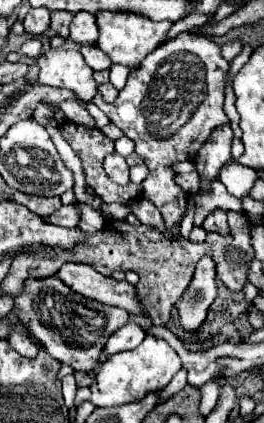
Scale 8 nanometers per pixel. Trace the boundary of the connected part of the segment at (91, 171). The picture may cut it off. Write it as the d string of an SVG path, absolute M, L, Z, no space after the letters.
M66 120L64 124L60 124L58 130L60 130L60 134L64 136L64 140L72 146L72 150L78 154L78 158L82 160L82 168L84 168L84 172L86 172L86 182L96 190L96 194L98 194L104 202L128 204L128 202L132 202L134 198L140 196L140 186L120 186L120 184L114 184L114 182L108 178L108 174L104 172L102 162L104 162L104 158L106 158L108 154L114 152L114 142L112 142L106 134L102 134L102 130L98 130L98 128L88 128L88 126L70 122L70 120Z

